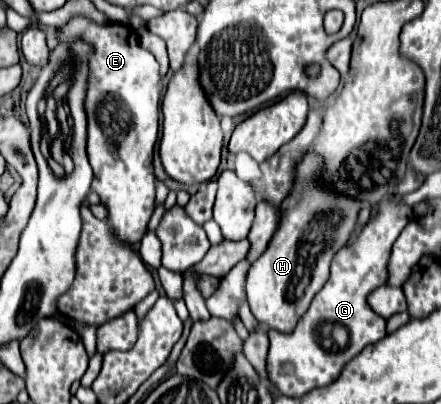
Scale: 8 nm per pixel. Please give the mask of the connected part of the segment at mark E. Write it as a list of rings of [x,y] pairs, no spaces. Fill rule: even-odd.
[[[74,16],[64,26],[56,30],[56,38],[60,44],[72,46],[82,40],[92,46],[92,54],[88,56],[88,80],[86,80],[86,100],[84,112],[88,118],[88,160],[94,170],[94,192],[102,198],[102,204],[108,208],[108,222],[116,230],[116,236],[126,244],[136,244],[146,232],[148,220],[154,212],[154,168],[152,168],[152,152],[158,138],[158,116],[160,116],[160,72],[156,58],[140,46],[138,34],[118,22],[98,24],[86,16]]]

